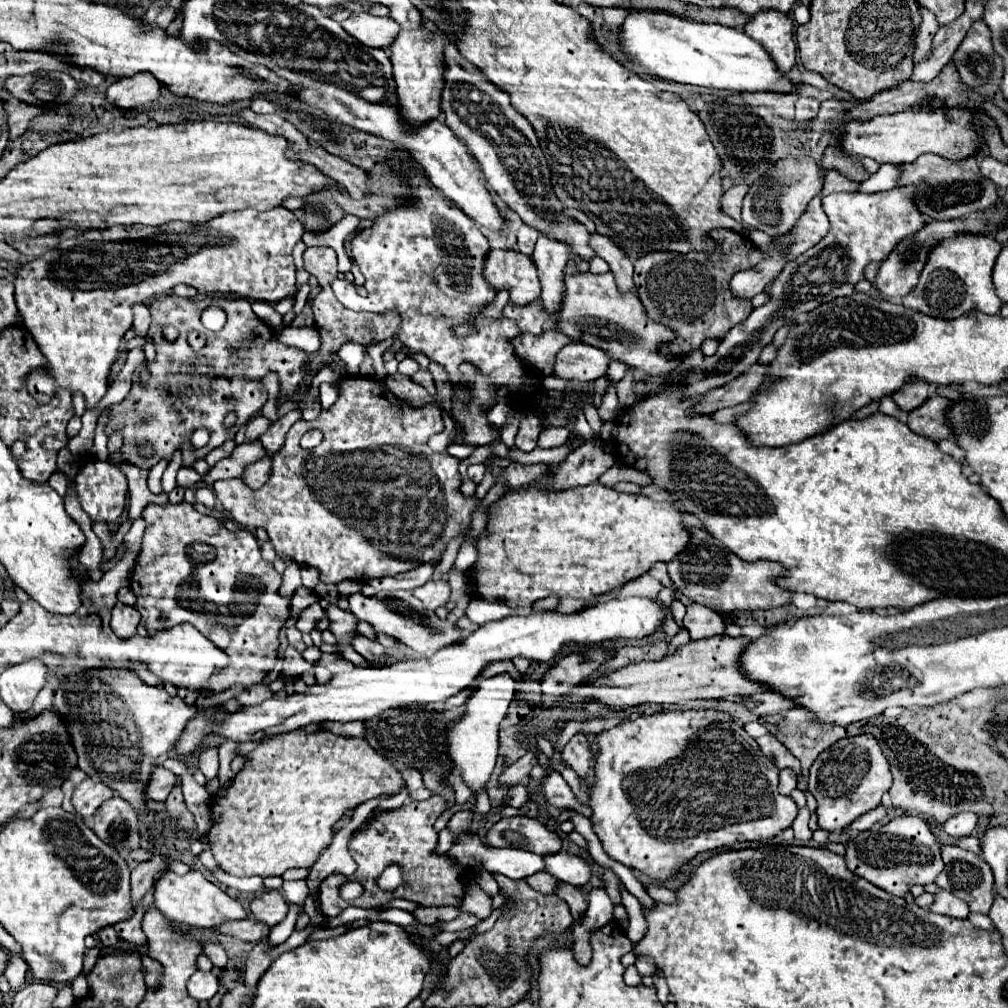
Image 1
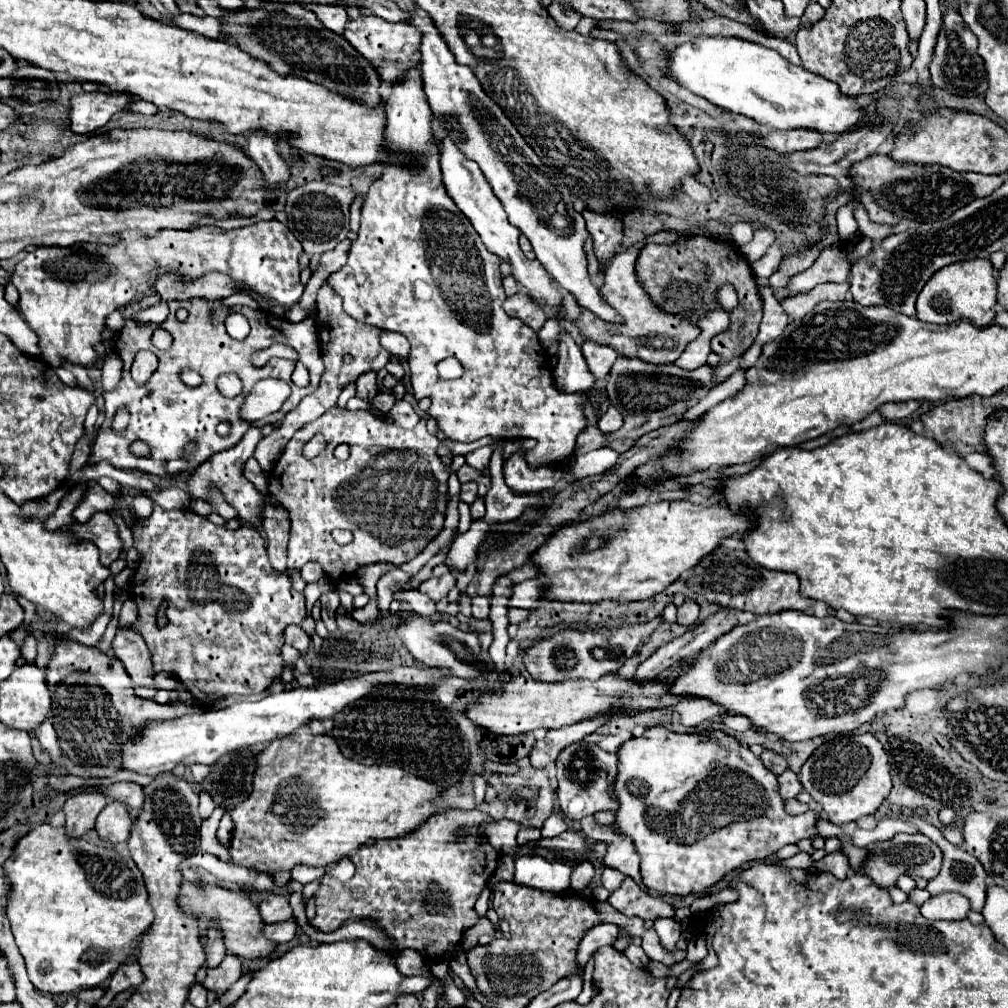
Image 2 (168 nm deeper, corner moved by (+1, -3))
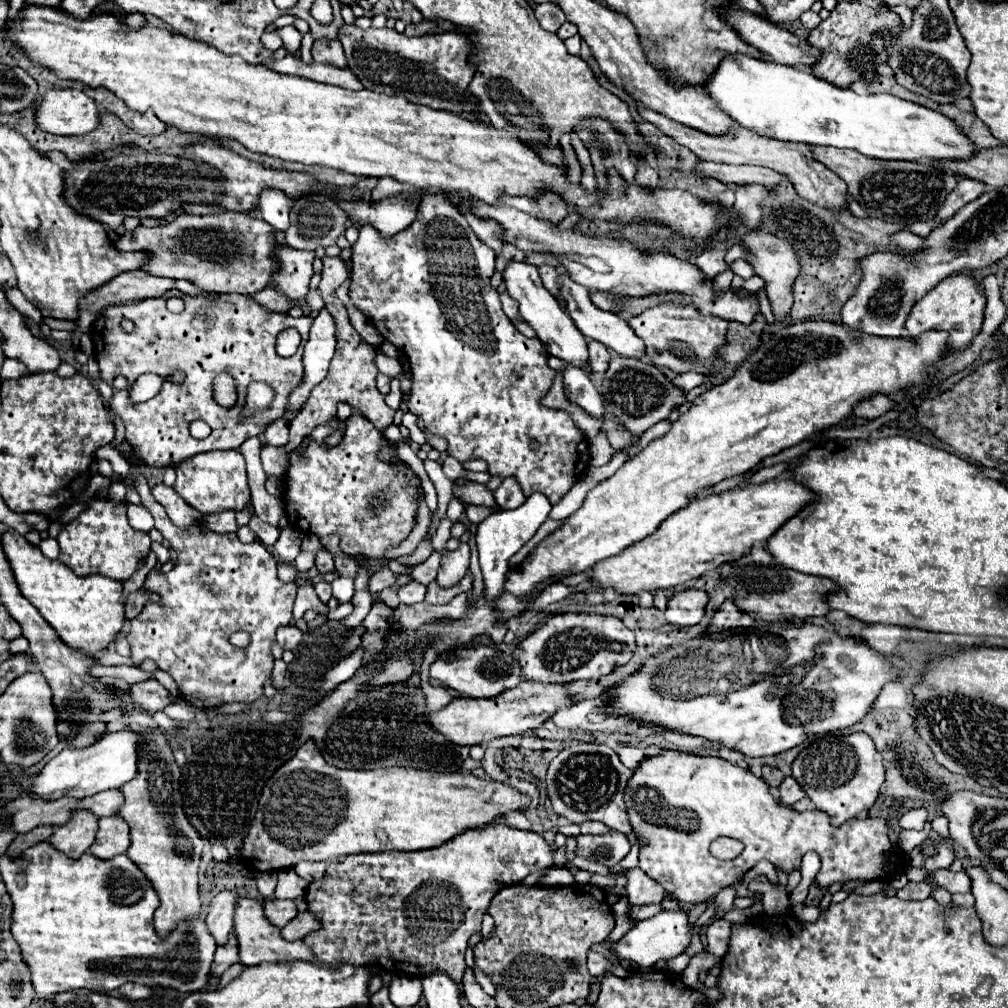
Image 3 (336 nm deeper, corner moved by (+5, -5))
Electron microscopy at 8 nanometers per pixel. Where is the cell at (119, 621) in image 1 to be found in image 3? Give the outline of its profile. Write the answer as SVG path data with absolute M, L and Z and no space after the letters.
M146 680L142 684L134 684L130 688L130 698L136 704L140 704L142 708L146 708L148 712L160 712L168 704L172 704L170 692L164 686L160 686L156 680Z

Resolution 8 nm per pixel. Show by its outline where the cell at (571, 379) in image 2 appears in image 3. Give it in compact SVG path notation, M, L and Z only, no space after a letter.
M566 366L564 368L564 394L570 404L580 406L592 418L604 418L606 414L604 400L594 388L592 380L588 378L588 372L576 366Z

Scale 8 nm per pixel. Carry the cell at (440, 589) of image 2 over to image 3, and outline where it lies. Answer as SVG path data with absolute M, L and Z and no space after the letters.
M462 542L456 550L446 552L442 556L442 564L438 568L438 584L442 588L450 588L456 586L468 572L468 564L470 564L470 548L466 542Z

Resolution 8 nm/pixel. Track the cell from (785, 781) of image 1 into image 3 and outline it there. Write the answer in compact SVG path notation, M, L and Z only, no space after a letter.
M788 776L788 778L784 778L784 782L780 784L780 798L782 798L782 802L786 804L786 806L792 806L794 802L798 802L798 800L802 800L806 794L804 794L804 790L798 786L798 782L792 778L792 776Z

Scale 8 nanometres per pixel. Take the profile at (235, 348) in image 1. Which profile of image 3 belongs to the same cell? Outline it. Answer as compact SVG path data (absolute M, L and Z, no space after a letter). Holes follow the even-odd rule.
M172 288L160 298L108 306L94 322L90 334L96 340L94 354L100 366L100 378L110 386L116 376L124 376L128 380L128 388L116 390L110 402L112 414L120 416L126 424L126 442L132 446L132 452L138 456L138 460L146 466L166 468L170 462L178 464L180 460L200 452L236 450L244 440L260 436L270 422L282 418L288 394L302 382L302 352L304 342L308 340L310 326L310 316L292 318L288 314L268 312L260 308L256 300L246 296L222 294L216 298L208 298L190 296ZM170 296L180 296L186 302L186 310L182 314L172 314L166 310L166 300ZM122 320L132 320L134 330L126 332L120 326ZM170 324L194 324L194 332L190 332L190 328L186 326L174 332L170 330ZM286 328L296 328L302 336L298 352L290 358L282 358L274 350L276 336ZM176 370L184 372L184 380L180 384L170 380ZM144 372L156 372L164 380L162 390L148 402L130 404L128 390L132 382ZM226 372L234 376L238 384L238 402L230 412L220 408L210 392L212 380L218 374ZM250 382L270 384L274 388L274 400L272 408L246 418L242 410L246 404L246 388ZM194 420L204 420L212 428L212 434L206 440L194 440L190 436L188 426Z

